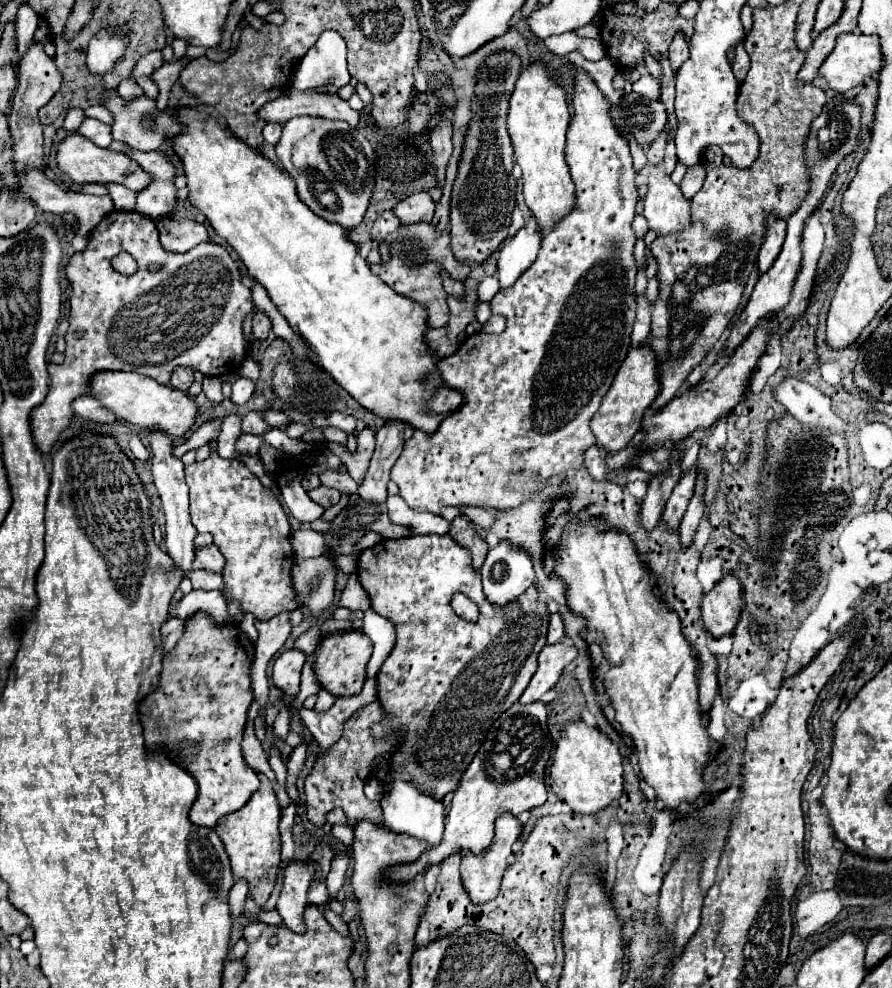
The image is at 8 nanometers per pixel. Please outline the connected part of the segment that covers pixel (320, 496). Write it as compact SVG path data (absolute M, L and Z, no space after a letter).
M318 487L318 489L312 489L310 493L308 493L318 505L322 505L324 509L326 507L332 507L332 505L336 505L338 501L340 501L340 493L336 491L336 489L330 489L330 487Z

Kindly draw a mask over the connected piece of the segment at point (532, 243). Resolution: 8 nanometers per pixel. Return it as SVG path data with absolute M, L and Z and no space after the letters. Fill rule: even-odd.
M534 223L534 225L524 225L510 241L504 243L496 267L500 291L512 287L518 281L518 277L534 263L540 249L540 241L542 241L542 231Z

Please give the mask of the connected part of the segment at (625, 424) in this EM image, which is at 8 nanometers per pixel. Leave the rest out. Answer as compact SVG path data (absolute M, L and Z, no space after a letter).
M630 347L628 357L618 369L610 391L604 395L600 409L590 421L590 429L596 435L596 445L608 455L622 451L640 431L642 415L656 399L656 393L658 393L658 379L656 379L654 353L648 347Z

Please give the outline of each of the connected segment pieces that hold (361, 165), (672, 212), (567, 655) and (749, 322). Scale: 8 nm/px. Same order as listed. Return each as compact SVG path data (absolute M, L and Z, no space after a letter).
M308 115L294 117L282 127L276 155L282 167L296 181L300 199L316 215L338 223L344 229L352 229L362 221L374 187L374 149L358 129L344 121Z
M662 169L648 173L648 193L642 215L658 237L680 233L692 223L690 199L682 195L680 187Z
M554 643L546 645L540 651L538 657L538 671L534 673L528 689L524 691L524 697L520 697L520 703L532 703L538 701L548 689L556 685L566 665L570 665L578 655L578 649L570 643Z
M842 99L842 113L846 115L846 119L848 119L848 123L850 123L850 127L848 127L848 137L844 139L844 143L842 143L836 151L832 151L832 155L826 155L826 165L814 165L814 143L818 141L818 139L816 139L816 133L828 123L828 113L826 113L826 109L824 109L824 111L812 121L812 125L810 125L808 141L806 141L806 147L804 147L804 149L806 149L804 161L806 161L806 167L808 167L808 171L810 171L810 189L808 189L808 195L804 197L804 201L802 201L802 205L796 209L796 213L792 213L792 215L788 217L788 231L786 231L786 241L784 241L784 245L782 245L782 251L780 251L780 255L776 257L776 261L772 263L772 267L770 267L766 273L760 275L760 279L758 279L758 283L756 283L756 287L754 287L754 291L752 291L752 297L750 297L748 305L744 307L740 319L736 321L736 325L734 325L734 329L732 329L732 335L730 335L728 343L726 343L728 349L736 349L736 347L746 339L746 335L752 331L752 327L758 323L760 317L766 317L766 315L772 315L772 313L784 309L784 307L788 305L790 297L792 297L792 291L794 291L794 285L796 285L796 277L798 277L800 265L802 265L802 231L804 231L804 225L806 225L808 217L818 209L818 205L820 205L820 201L822 201L822 195L826 193L826 189L828 189L828 185L830 185L830 181L832 181L834 171L836 171L838 165L856 149L856 145L858 145L858 141L860 141L860 113L862 113L862 107L860 107L858 103L854 103L854 101Z

